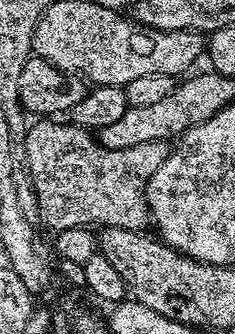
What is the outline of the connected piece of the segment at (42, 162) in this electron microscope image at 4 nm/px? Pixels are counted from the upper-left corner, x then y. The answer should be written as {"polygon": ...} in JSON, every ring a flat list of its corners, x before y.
{"polygon":[[36,119,24,136,28,173,34,183,38,217,52,231,69,227,117,225,137,231,149,224,148,181,162,167,170,149,163,141,138,143,125,149,101,145,80,125,59,125,56,119]]}

